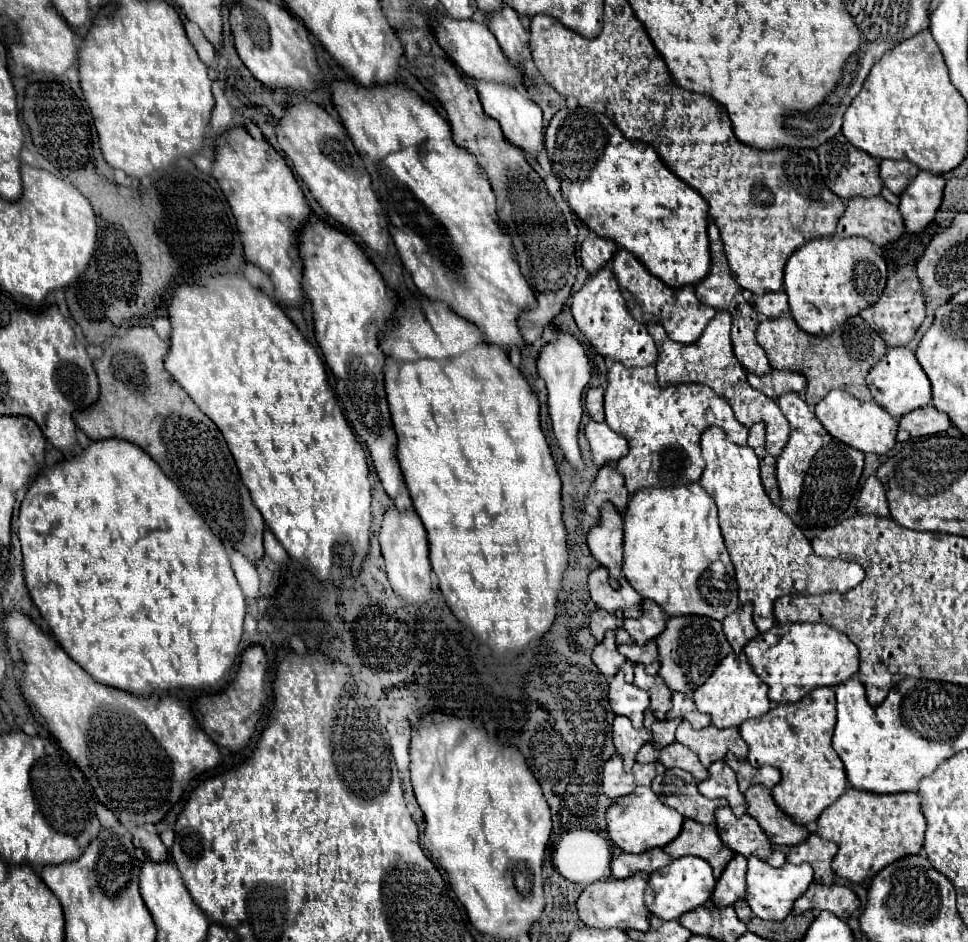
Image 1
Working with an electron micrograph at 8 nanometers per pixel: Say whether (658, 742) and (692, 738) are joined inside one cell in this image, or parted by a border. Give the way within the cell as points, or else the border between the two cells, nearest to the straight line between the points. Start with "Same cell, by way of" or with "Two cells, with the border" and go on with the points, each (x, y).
Two cells, with the border (676, 741), (676, 731), (679, 727), (679, 724), (682, 722), (682, 719)

